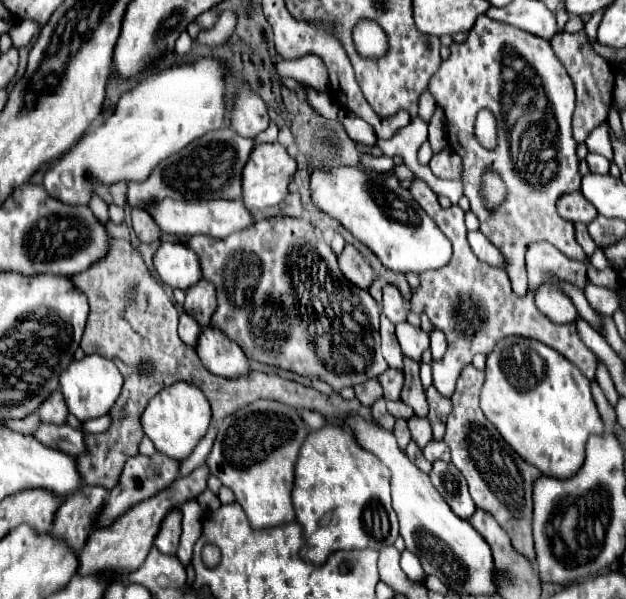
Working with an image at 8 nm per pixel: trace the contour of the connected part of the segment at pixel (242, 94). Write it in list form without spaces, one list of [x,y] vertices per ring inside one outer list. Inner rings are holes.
[[[241,82],[239,96],[233,106],[233,128],[239,136],[255,140],[259,132],[267,130],[269,126],[269,116],[267,116],[267,106],[263,100],[253,94],[247,86],[247,82]]]

